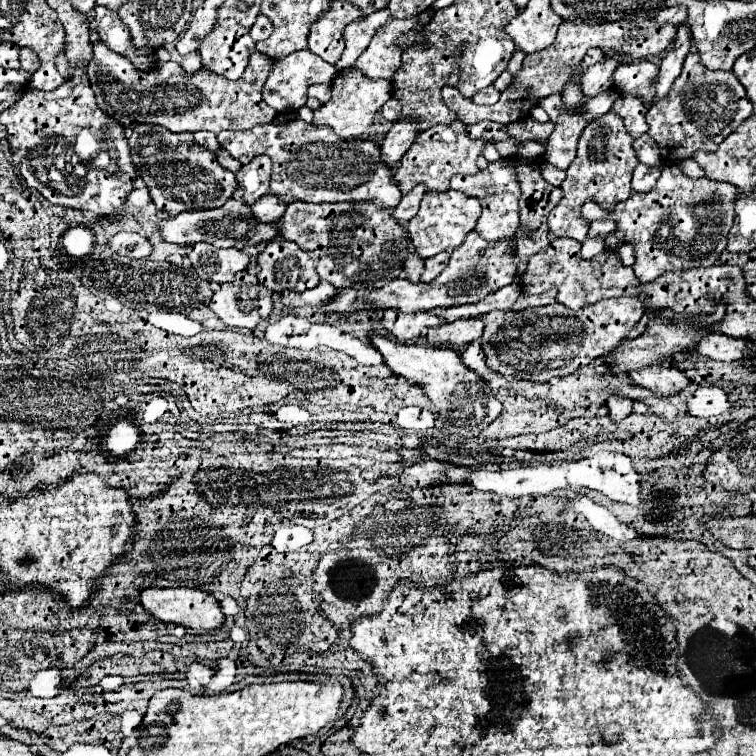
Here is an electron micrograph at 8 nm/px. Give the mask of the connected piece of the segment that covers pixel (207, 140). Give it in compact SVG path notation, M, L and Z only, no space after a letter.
M196 132L194 138L196 138L196 142L200 146L204 146L210 152L216 152L220 148L220 144L218 144L218 140L216 140L216 136L212 132Z

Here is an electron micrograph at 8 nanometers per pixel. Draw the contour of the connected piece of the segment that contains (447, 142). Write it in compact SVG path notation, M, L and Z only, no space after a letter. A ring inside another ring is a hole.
M460 120L452 122L450 126L432 126L424 134L418 134L416 144L402 156L400 166L394 170L394 182L400 186L402 196L408 194L416 184L424 182L430 190L448 190L450 178L454 174L476 174L476 158L482 154L484 146L490 140L472 140L464 132L464 124Z

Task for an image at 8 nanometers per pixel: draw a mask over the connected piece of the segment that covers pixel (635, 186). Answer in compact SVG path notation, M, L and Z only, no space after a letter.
M638 164L634 170L634 178L632 178L632 190L634 192L650 192L652 186L656 184L660 176L660 170L648 170L648 166Z

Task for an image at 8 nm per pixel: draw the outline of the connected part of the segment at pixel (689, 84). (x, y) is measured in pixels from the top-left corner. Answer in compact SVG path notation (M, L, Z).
M690 52L684 60L682 74L674 80L670 92L648 108L648 136L658 144L660 156L666 164L678 164L692 158L696 150L716 152L718 144L732 134L752 110L754 104L748 102L744 86L732 72L708 70L700 62L700 56Z

